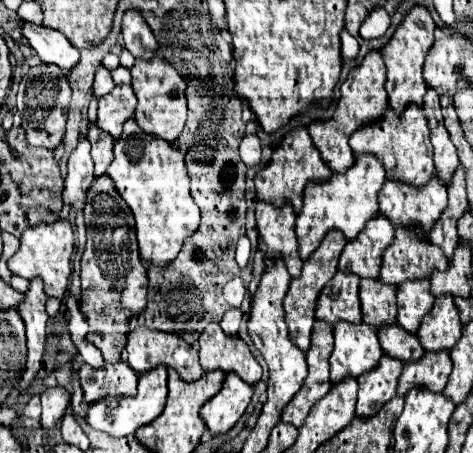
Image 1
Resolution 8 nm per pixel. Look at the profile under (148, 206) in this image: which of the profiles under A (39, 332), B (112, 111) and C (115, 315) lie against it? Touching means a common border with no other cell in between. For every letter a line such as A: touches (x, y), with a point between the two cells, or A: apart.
A: apart
B: touches (122, 128)
C: touches (130, 211)

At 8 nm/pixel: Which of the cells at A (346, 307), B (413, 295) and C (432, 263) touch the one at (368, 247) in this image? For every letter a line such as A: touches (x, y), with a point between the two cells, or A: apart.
A: touches (349, 272)
B: apart
C: touches (384, 250)

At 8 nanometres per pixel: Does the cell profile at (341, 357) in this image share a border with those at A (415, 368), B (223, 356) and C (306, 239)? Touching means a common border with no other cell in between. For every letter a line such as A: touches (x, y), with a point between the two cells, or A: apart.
A: apart
B: apart
C: apart

